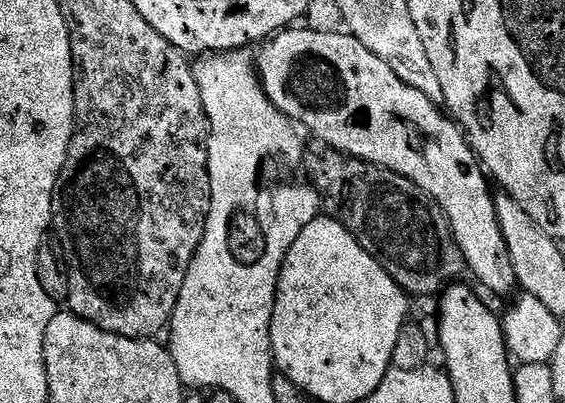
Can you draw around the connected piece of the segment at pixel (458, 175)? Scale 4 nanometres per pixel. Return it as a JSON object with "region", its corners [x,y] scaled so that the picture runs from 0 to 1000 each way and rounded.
{"region":[[[506,69],[485,84],[460,117],[462,136],[457,132],[451,144],[462,216],[487,270],[499,273],[506,293],[540,313],[550,330],[561,323],[566,335],[561,352],[581,370],[676,412],[733,452],[791,536],[802,593],[823,638],[828,677],[837,677],[873,730],[901,730],[912,720],[915,687],[883,566],[876,481],[865,474],[869,452],[862,424],[816,315],[775,256],[749,238],[742,218],[713,208],[678,146],[664,139],[657,119],[642,119],[623,84],[526,72]]]}

